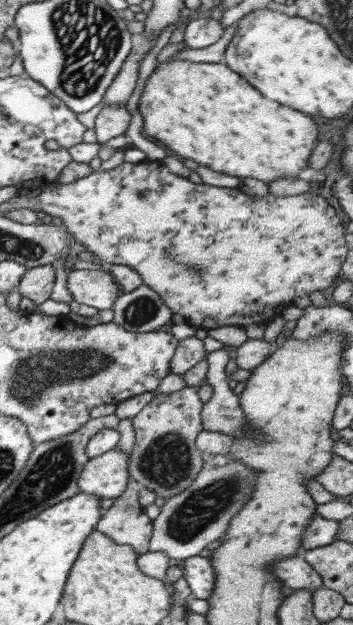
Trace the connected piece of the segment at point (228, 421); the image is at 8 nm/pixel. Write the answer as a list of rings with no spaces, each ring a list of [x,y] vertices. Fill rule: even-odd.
[[[215,350],[204,357],[207,361],[206,381],[212,386],[212,395],[207,402],[202,403],[202,430],[242,437],[260,433],[248,428],[248,422],[244,420],[243,411],[238,403],[238,396],[227,385],[228,379],[223,370],[229,360],[227,350]]]

